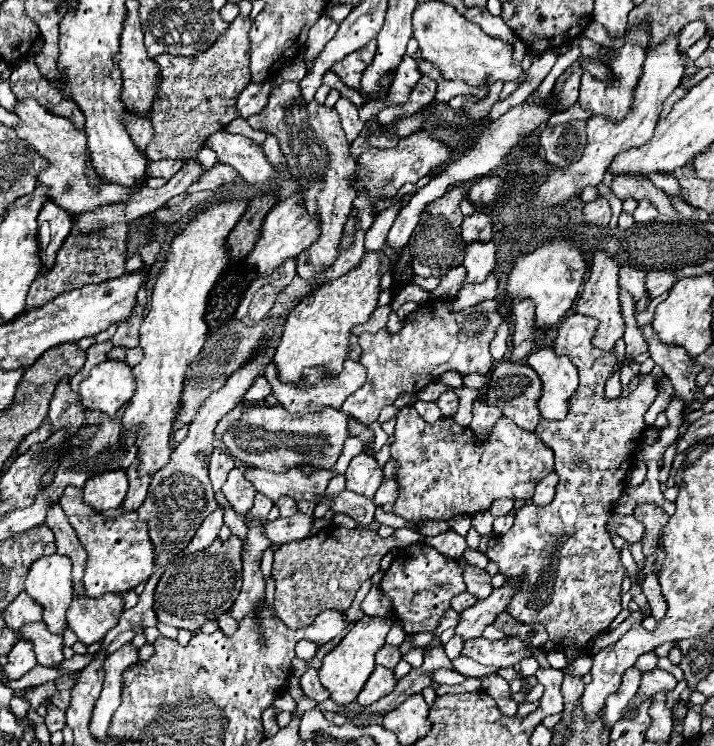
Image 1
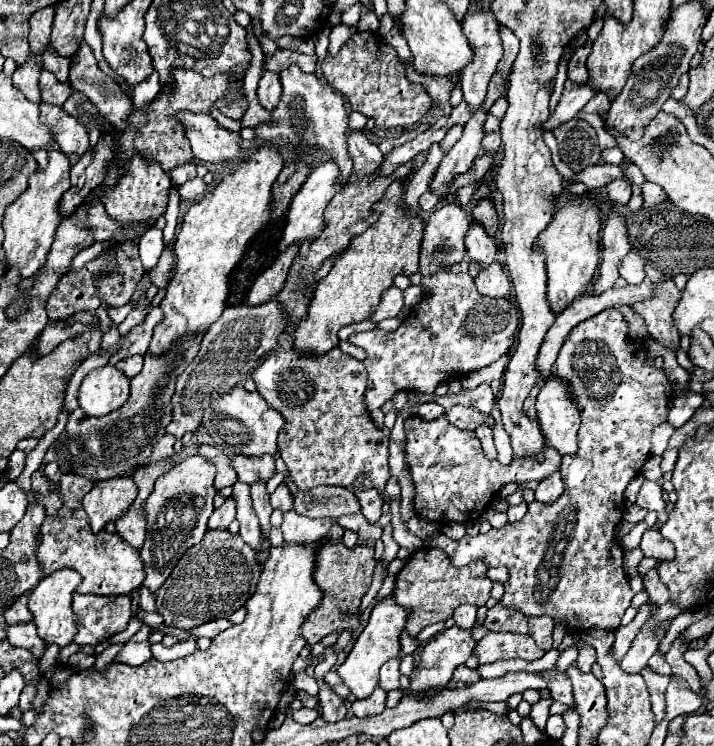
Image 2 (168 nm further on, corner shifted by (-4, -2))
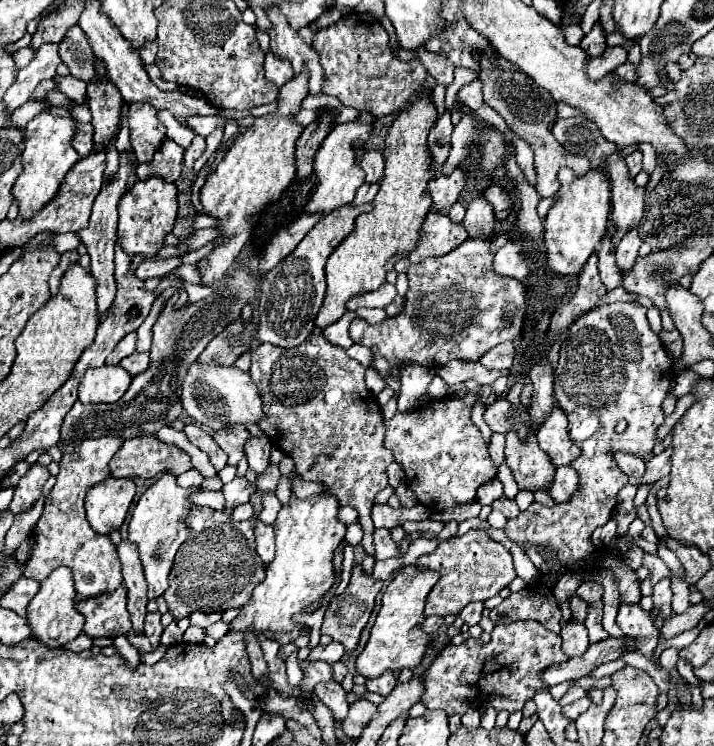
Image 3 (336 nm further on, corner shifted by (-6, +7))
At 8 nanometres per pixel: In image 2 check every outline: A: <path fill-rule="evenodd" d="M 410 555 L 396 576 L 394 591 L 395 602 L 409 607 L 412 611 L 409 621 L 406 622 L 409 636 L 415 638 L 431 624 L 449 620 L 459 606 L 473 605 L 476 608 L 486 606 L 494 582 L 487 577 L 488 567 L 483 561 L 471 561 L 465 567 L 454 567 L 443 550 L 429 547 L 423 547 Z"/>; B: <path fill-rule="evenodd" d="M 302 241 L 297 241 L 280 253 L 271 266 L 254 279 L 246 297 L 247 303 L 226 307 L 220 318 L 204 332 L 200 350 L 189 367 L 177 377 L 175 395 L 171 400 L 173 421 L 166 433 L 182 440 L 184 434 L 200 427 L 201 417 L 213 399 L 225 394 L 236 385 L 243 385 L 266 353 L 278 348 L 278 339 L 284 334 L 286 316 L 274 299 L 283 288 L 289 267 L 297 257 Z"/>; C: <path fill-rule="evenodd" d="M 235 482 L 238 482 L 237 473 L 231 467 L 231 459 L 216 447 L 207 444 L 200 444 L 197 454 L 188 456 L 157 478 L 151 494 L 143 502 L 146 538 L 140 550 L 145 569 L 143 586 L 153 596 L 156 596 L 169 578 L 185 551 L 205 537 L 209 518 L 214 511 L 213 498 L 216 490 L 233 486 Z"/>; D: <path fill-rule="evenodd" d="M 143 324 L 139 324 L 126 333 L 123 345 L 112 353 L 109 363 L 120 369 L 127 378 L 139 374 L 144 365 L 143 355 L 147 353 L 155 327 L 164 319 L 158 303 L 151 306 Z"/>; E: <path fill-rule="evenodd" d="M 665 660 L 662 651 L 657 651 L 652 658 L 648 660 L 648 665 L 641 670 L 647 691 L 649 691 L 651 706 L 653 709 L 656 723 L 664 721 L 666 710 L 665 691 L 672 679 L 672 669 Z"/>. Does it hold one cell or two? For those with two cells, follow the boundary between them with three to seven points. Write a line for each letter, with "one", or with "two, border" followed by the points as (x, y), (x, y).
A: one
B: two, border (273, 299), (256, 305), (246, 303)
C: two, border (196, 454), (204, 457), (215, 469), (213, 486), (216, 489)
D: two, border (142, 356), (139, 354), (129, 355), (113, 364)
E: two, border (648, 664), (660, 674), (670, 676)

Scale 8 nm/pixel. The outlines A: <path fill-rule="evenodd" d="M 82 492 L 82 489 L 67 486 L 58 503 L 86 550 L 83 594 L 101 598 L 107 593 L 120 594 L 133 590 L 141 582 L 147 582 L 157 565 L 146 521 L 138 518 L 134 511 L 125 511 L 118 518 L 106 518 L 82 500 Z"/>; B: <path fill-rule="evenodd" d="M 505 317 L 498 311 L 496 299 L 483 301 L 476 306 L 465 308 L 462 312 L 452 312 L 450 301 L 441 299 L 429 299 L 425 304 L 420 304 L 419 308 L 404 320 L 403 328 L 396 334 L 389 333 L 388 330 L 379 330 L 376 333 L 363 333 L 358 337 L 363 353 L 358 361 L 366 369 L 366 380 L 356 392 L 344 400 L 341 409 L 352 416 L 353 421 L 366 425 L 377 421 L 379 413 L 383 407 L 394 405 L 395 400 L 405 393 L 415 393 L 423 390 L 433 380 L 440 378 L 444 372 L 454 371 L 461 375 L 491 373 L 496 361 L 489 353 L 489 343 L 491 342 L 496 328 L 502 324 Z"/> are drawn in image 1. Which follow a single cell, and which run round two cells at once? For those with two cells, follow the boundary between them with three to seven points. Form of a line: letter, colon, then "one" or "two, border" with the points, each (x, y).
A: one
B: one

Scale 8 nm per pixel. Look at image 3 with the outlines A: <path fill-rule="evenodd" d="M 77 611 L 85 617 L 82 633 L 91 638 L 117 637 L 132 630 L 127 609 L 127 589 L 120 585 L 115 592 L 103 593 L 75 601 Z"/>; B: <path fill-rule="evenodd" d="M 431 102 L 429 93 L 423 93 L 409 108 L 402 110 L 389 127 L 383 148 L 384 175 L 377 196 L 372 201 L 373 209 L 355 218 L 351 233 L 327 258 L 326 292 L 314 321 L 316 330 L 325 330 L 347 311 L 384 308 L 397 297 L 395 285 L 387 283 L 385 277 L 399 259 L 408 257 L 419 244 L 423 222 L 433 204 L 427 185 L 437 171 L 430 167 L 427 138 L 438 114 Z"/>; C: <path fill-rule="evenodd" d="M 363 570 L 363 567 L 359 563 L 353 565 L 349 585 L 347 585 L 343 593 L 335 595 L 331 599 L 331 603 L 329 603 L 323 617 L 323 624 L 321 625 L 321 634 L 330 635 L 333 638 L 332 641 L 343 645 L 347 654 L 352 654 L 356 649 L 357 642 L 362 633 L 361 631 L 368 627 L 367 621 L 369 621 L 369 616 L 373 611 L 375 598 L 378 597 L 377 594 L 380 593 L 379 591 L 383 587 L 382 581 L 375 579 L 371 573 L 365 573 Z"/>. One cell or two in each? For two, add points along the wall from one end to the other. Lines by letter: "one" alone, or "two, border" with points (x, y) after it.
A: one
B: two, border (386, 282), (374, 290), (353, 296), (346, 303), (348, 310)
C: one

